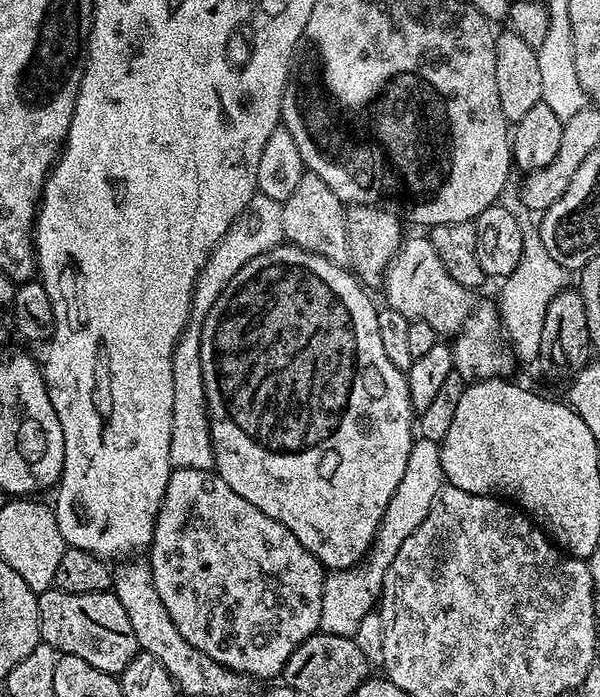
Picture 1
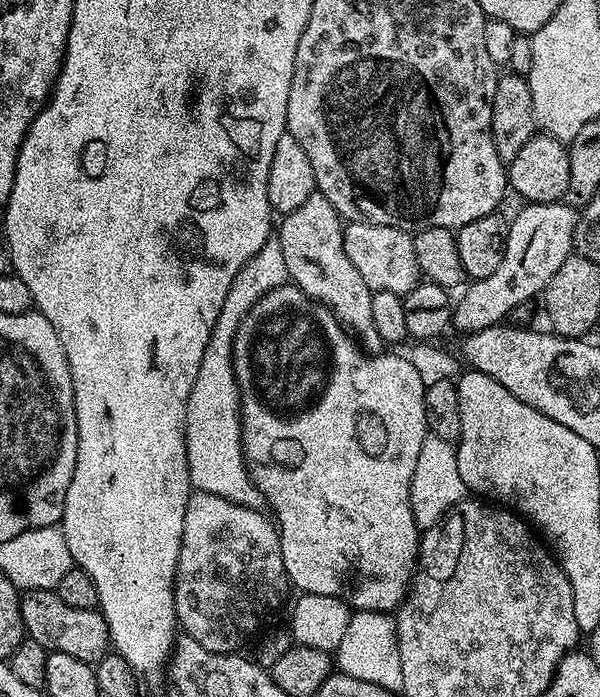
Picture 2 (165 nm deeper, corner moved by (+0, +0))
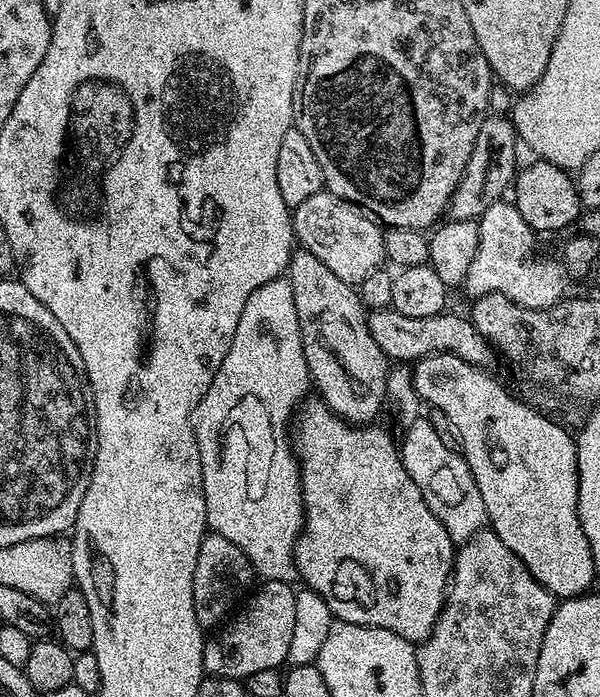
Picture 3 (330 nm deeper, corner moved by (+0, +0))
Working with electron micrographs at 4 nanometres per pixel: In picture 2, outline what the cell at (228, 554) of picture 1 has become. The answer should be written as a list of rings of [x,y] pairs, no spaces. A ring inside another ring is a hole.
[[[196,492],[188,498],[186,518],[182,522],[176,581],[172,587],[176,622],[183,635],[194,638],[198,646],[206,646],[206,650],[211,652],[232,654],[243,649],[240,647],[259,630],[260,619],[284,600],[288,575],[282,562],[280,533],[275,523],[262,513],[226,498],[218,498],[218,494]]]

